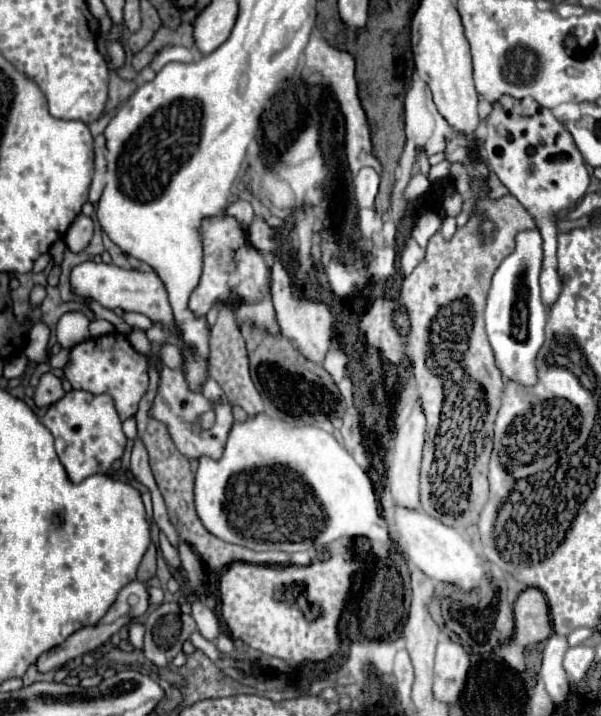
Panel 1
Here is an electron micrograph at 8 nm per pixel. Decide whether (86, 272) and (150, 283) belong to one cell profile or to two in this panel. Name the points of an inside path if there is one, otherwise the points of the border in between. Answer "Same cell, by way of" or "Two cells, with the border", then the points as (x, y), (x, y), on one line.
Same cell, by way of (118, 277)

